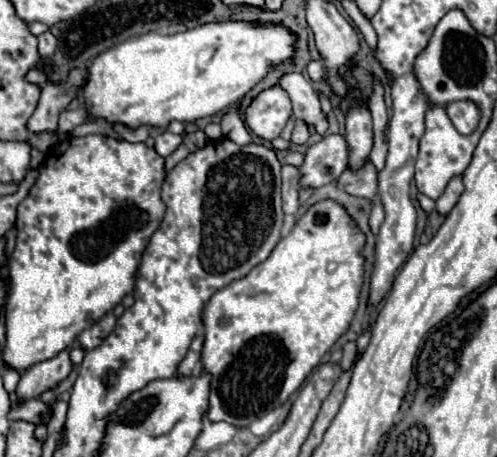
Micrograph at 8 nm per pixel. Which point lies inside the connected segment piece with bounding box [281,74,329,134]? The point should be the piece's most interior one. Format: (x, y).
(306, 106)

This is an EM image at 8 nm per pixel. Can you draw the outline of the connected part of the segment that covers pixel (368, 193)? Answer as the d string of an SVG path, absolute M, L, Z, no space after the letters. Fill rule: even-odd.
M369 160L361 168L347 168L339 178L339 186L353 196L373 200L377 192L377 170Z

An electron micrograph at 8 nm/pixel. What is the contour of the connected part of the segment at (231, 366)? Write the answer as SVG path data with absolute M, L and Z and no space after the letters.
M325 198L325 200L315 202L313 206L309 206L309 210L295 222L293 230L285 238L279 240L279 244L275 246L275 250L269 254L267 260L257 264L247 276L243 276L239 280L233 280L227 288L221 288L219 292L215 292L215 296L209 300L209 304L203 310L205 344L203 344L203 352L201 352L203 354L203 370L213 376L213 380L211 380L211 396L209 396L209 410L207 410L207 418L209 420L213 420L213 422L225 420L229 424L235 424L237 428L249 426L255 418L259 418L261 408L263 408L263 414L267 414L269 410L281 406L305 382L305 378L311 374L311 370L319 366L321 358L331 350L331 346L351 326L351 320L353 320L357 304L359 304L359 292L361 292L363 274L365 274L363 246L365 246L365 234L359 230L357 222L347 214L347 210L339 202L335 202L331 198Z

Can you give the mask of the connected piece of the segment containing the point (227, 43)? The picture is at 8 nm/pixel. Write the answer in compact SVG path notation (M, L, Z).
M209 22L175 36L161 36L155 32L143 34L135 40L117 44L113 50L95 56L89 64L89 80L83 86L83 96L91 100L89 116L105 118L109 124L121 122L129 128L141 124L167 126L171 120L195 122L199 118L215 116L241 100L255 84L259 84L273 66L279 66L295 56L297 34L283 24L259 22Z

